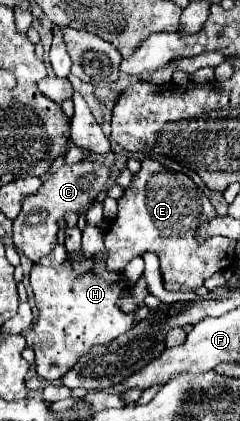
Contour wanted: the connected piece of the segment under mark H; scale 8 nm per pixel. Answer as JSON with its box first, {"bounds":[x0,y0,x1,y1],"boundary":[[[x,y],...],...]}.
{"bounds":[26,227,134,381],"boundary":[[[86,227],[82,231],[82,251],[82,257],[68,257],[58,269],[34,265],[30,271],[30,285],[40,315],[32,333],[26,333],[26,341],[36,353],[36,373],[48,381],[62,379],[82,353],[94,345],[108,345],[134,325],[134,313],[126,315],[116,307],[118,297],[122,297],[128,287],[122,273],[112,273],[104,265],[100,227]]]}

